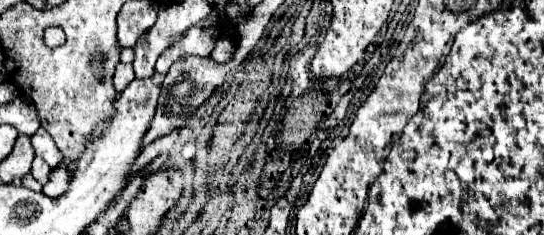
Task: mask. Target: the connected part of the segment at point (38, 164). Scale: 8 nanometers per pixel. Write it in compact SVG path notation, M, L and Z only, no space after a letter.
M34 156L34 162L32 162L32 176L44 184L48 180L48 172L50 172L50 166L40 158L40 156Z

